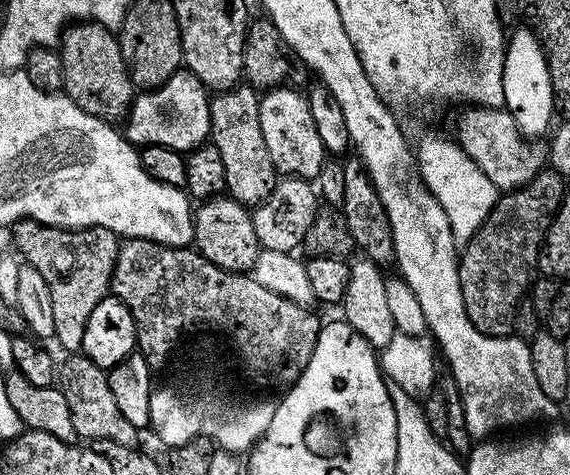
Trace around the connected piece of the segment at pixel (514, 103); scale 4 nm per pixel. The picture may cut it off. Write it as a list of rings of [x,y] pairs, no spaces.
[[[531,29],[516,30],[513,34],[511,31],[510,37],[507,39],[504,48],[502,92],[504,93],[504,106],[514,116],[514,120],[525,138],[536,140],[544,136],[540,134],[549,133],[550,127],[553,125],[552,110],[554,111],[552,81],[544,49],[540,47],[540,39]]]

